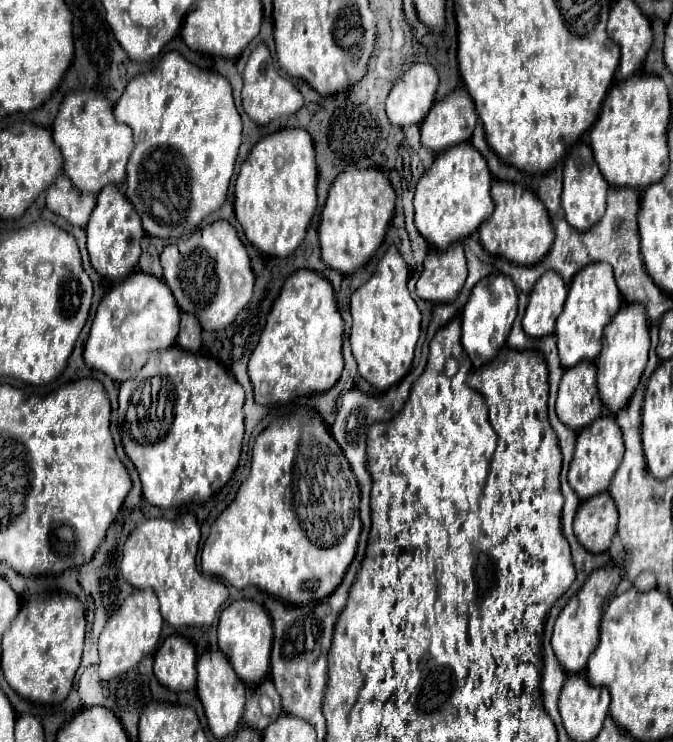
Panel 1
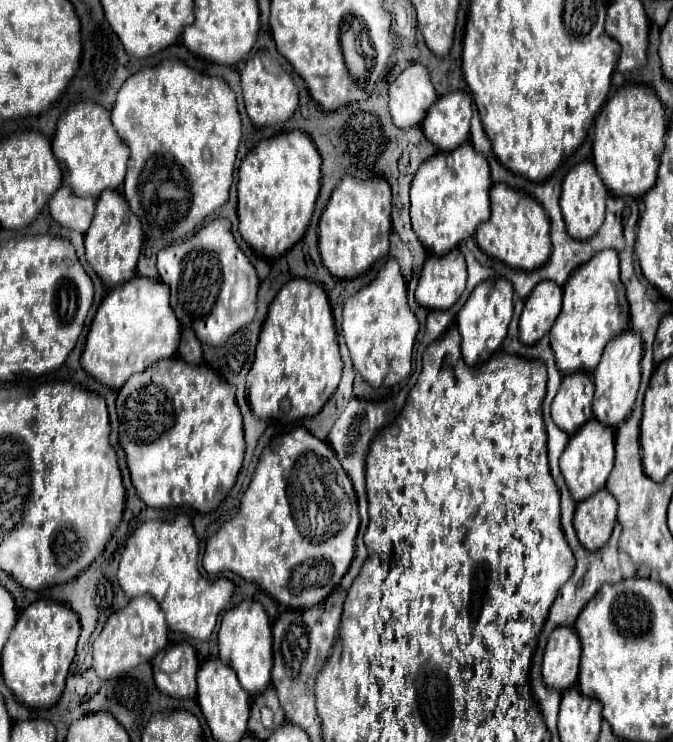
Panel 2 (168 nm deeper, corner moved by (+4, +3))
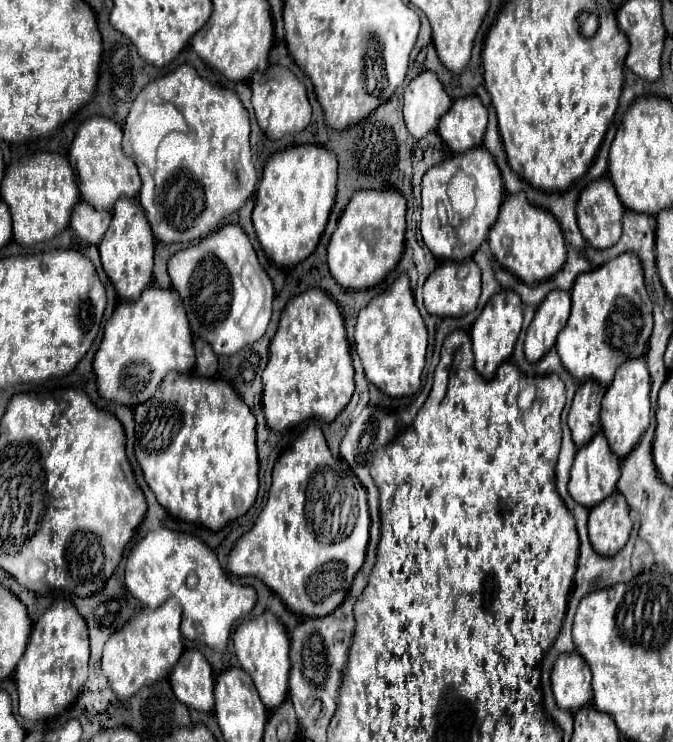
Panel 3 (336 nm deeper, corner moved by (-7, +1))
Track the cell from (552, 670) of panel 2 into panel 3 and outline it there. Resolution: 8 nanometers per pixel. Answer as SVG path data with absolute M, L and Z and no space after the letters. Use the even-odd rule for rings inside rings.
M563 654L551 672L551 688L559 708L575 712L591 702L591 670L577 654Z

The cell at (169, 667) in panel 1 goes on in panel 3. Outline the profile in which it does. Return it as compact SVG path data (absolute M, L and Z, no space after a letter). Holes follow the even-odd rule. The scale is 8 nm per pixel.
M186 649L171 672L171 688L175 696L189 708L213 710L213 670L197 649Z

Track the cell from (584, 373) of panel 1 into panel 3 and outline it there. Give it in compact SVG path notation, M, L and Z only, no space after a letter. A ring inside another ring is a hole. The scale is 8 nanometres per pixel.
M587 380L577 388L567 418L577 448L583 448L597 432L601 432L599 410L603 396L605 388L601 384L595 384L595 380Z

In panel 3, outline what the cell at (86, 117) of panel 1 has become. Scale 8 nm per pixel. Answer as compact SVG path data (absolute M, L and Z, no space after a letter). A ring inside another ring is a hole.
M93 116L81 124L73 140L73 146L69 150L69 162L75 170L81 198L97 210L111 212L117 198L121 196L133 198L141 190L137 166L129 156L123 154L121 138L123 138L123 128L117 122L113 122L111 118Z

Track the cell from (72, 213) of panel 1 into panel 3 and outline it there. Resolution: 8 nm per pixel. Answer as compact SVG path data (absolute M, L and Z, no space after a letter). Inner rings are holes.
M77 204L71 216L71 228L73 232L87 244L99 244L103 234L107 232L111 224L111 212L99 212L91 208L91 204Z

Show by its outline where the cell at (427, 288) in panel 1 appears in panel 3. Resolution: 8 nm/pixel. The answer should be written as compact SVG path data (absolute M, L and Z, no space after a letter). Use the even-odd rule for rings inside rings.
M465 260L463 264L457 262L443 262L437 266L437 270L427 278L423 286L425 296L425 308L429 314L435 316L465 316L475 310L481 294L481 270L473 260Z

